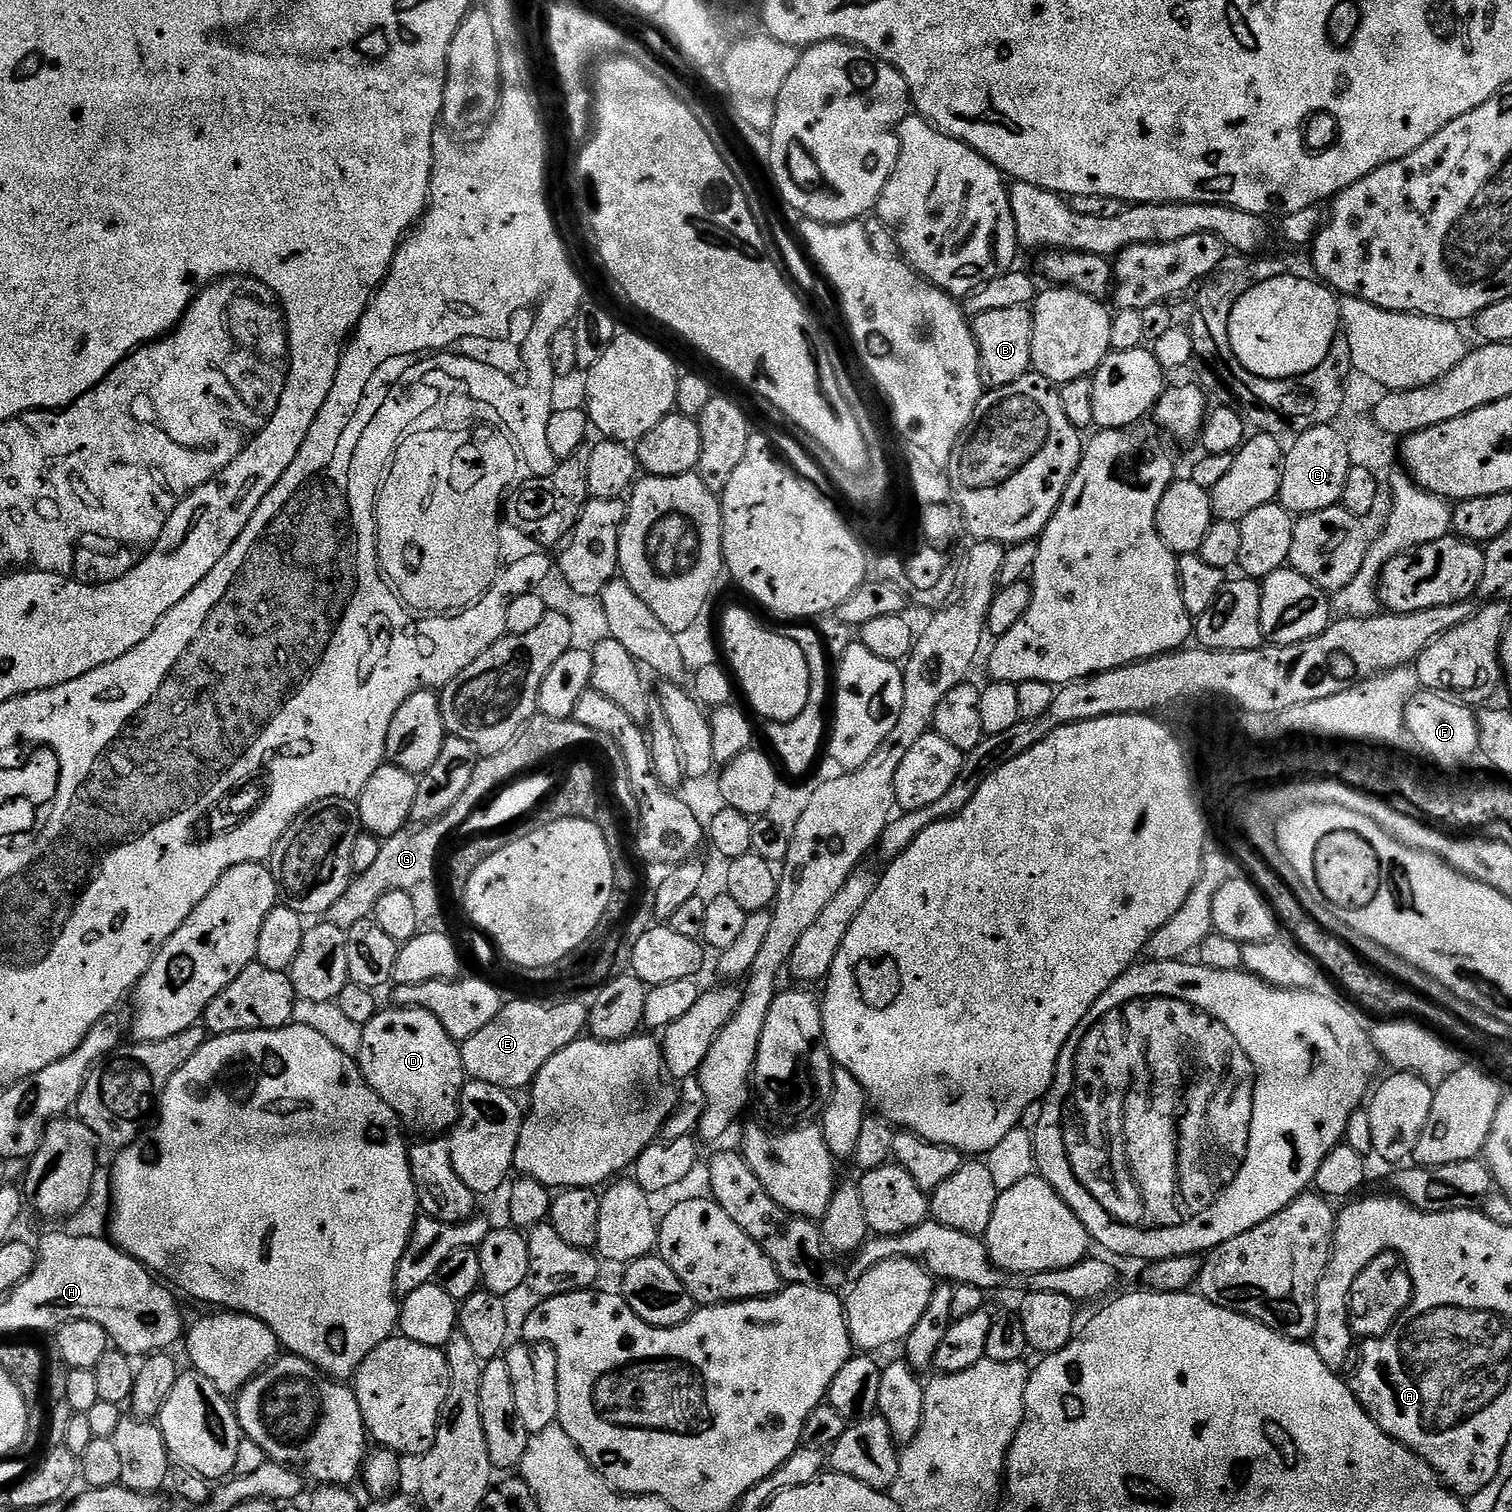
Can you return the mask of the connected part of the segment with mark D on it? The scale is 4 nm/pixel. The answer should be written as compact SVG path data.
M395 1006L389 1009L389 1012L377 1011L373 1020L364 1025L362 1050L358 1057L360 1069L368 1085L391 1106L397 1121L407 1131L409 1128L412 1132L420 1132L416 1134L424 1138L439 1137L455 1128L460 1118L460 1095L464 1093L466 1083L460 1044L446 1034L442 1022L438 1022L430 1010Z

